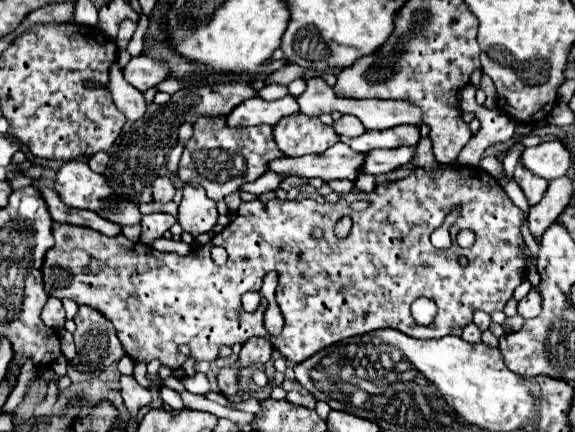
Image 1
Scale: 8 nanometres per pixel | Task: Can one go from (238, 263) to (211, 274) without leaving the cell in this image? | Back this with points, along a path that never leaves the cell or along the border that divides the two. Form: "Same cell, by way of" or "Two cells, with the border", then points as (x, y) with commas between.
Same cell, by way of (228, 272)

